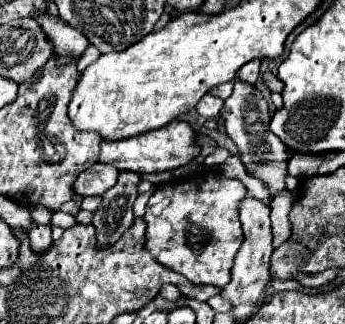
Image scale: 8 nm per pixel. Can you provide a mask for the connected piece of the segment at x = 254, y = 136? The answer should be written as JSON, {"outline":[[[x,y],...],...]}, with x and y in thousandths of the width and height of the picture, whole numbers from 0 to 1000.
{"outline":[[[681,244],[681,275],[670,287],[670,299],[652,306],[652,324],[641,336],[641,367],[652,373],[652,392],[658,392],[658,417],[675,429],[675,441],[693,454],[693,472],[704,472],[716,497],[710,515],[716,528],[739,528],[745,503],[803,503],[803,534],[739,534],[762,565],[780,571],[786,583],[786,608],[797,608],[797,596],[809,583],[826,577],[826,534],[832,534],[832,460],[826,448],[814,441],[814,429],[803,417],[786,410],[780,398],[780,373],[786,373],[786,355],[780,355],[780,324],[774,312],[762,306],[757,281],[716,256],[716,250],[699,250],[699,244]]]}

